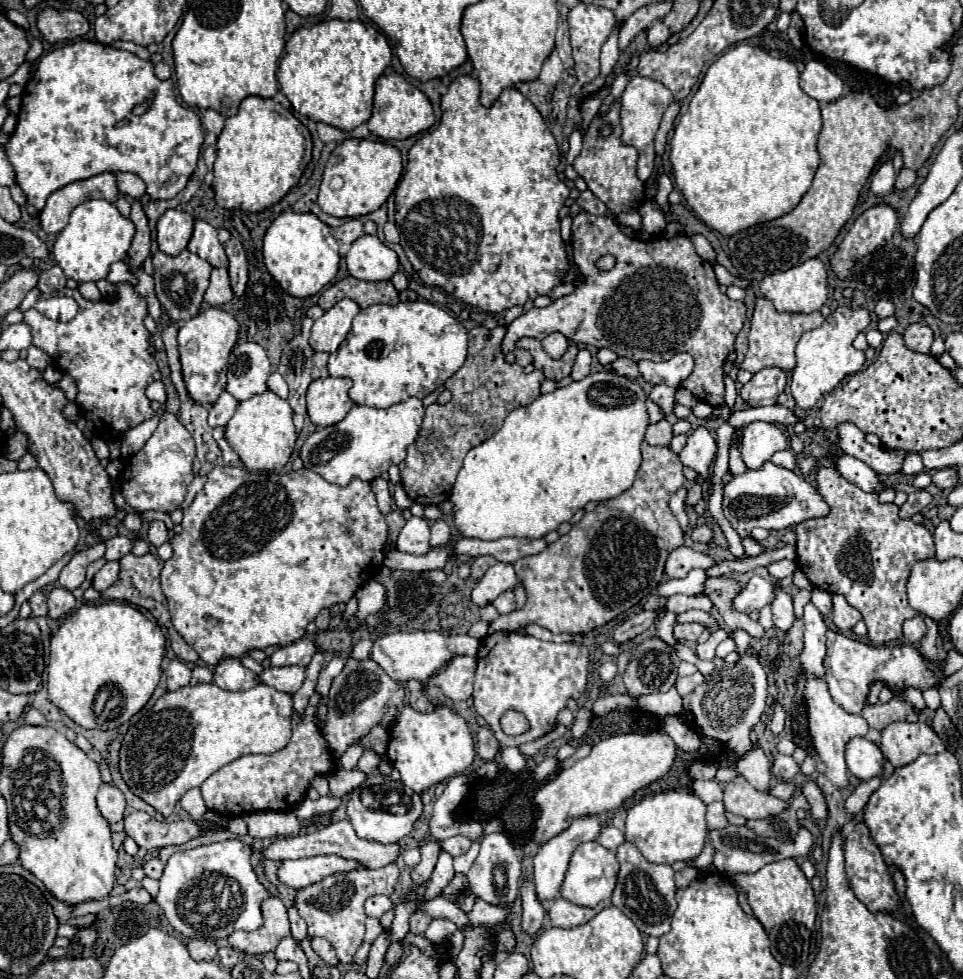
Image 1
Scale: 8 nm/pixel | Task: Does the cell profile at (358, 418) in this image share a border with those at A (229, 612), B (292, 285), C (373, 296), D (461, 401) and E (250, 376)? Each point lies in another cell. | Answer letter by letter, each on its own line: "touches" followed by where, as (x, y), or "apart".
A: touches (335, 483)
B: apart
C: apart
D: touches (415, 438)
E: apart

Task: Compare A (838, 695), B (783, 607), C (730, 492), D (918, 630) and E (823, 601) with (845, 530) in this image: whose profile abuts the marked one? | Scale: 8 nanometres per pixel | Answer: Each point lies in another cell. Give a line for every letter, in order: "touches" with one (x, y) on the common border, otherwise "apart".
A: touches (884, 645)
B: apart
C: touches (818, 517)
D: touches (903, 624)
E: touches (823, 589)

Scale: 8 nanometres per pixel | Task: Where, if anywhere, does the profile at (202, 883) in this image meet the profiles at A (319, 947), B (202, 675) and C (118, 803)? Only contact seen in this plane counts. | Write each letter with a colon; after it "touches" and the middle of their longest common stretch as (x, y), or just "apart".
A: apart
B: apart
C: apart

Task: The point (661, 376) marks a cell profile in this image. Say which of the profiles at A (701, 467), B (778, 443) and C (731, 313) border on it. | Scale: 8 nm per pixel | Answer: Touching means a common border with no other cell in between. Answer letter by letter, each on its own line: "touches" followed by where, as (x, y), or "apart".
A: apart
B: apart
C: touches (671, 357)

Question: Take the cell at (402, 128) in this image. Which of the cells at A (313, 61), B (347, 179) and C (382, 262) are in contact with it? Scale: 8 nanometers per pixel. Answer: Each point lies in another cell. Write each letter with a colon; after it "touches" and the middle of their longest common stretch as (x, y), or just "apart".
A: touches (373, 96)
B: touches (382, 139)
C: apart

